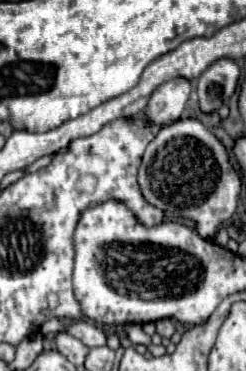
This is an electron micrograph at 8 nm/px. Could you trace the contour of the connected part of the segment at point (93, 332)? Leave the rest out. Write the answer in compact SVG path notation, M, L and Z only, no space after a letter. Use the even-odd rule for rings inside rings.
M79 319L79 321L71 321L71 323L67 323L65 333L77 337L77 339L83 341L87 347L99 347L99 345L105 345L105 341L107 341L105 333L103 333L95 323L85 321L85 319Z

